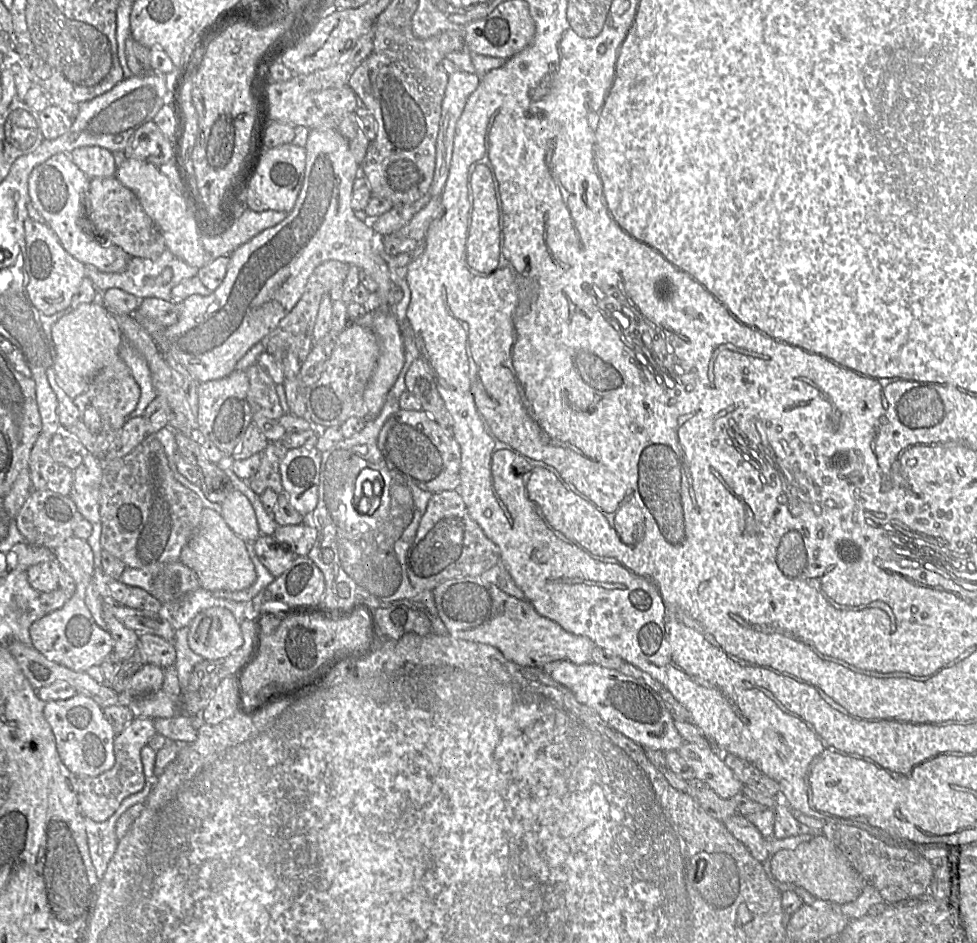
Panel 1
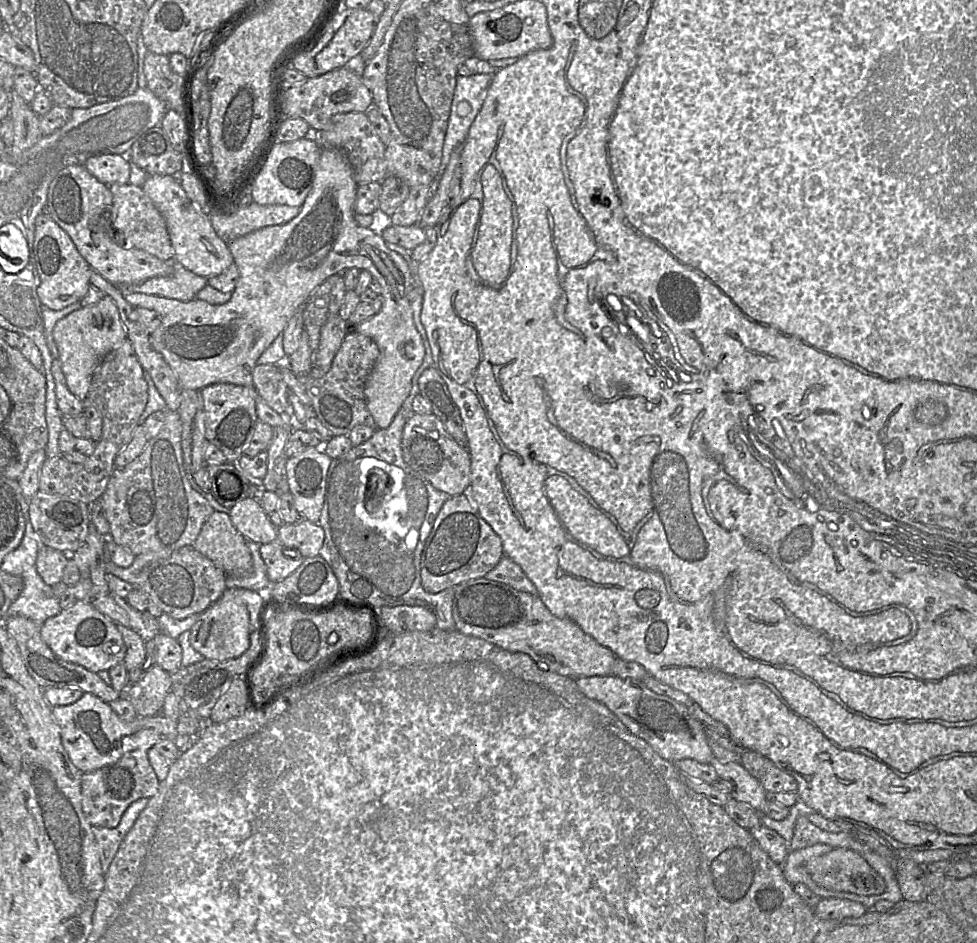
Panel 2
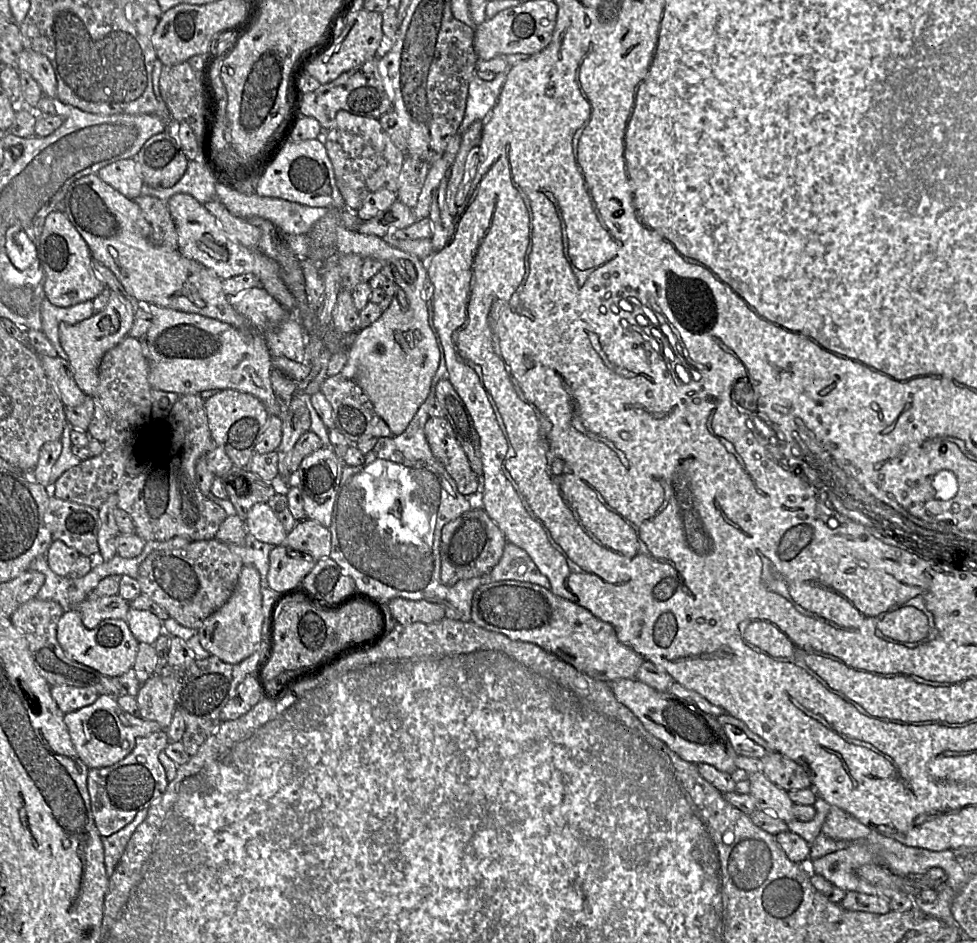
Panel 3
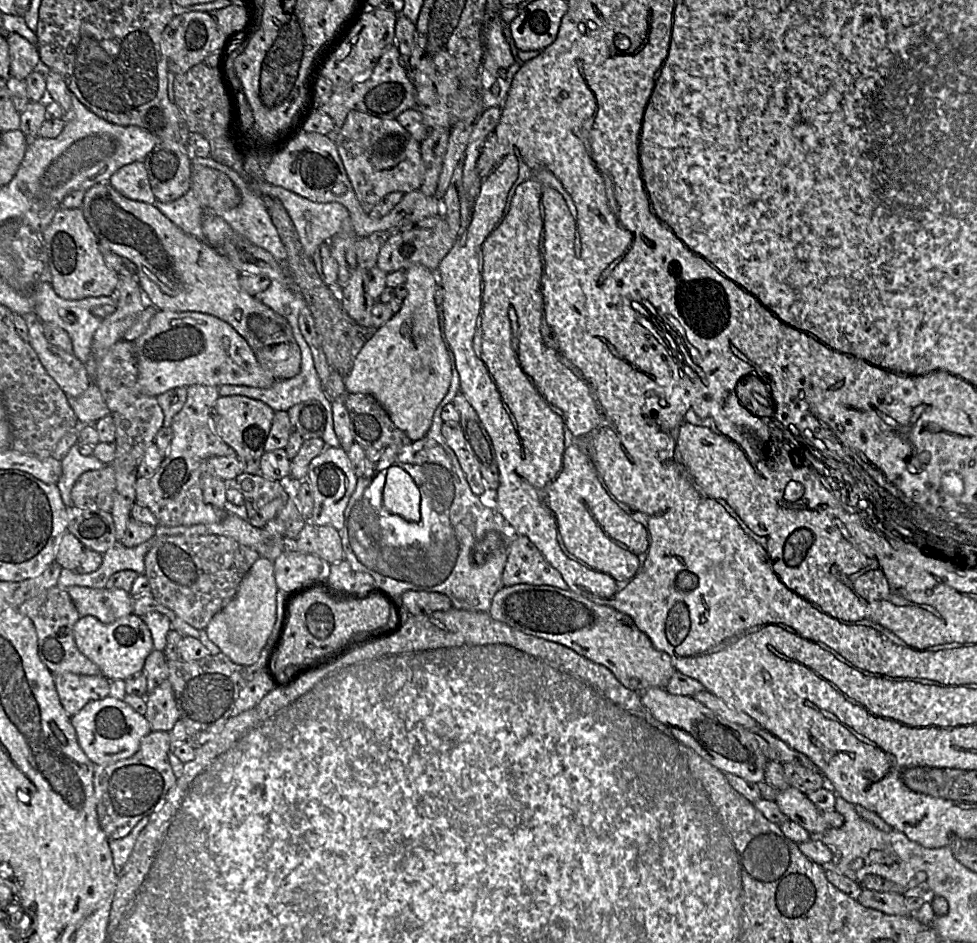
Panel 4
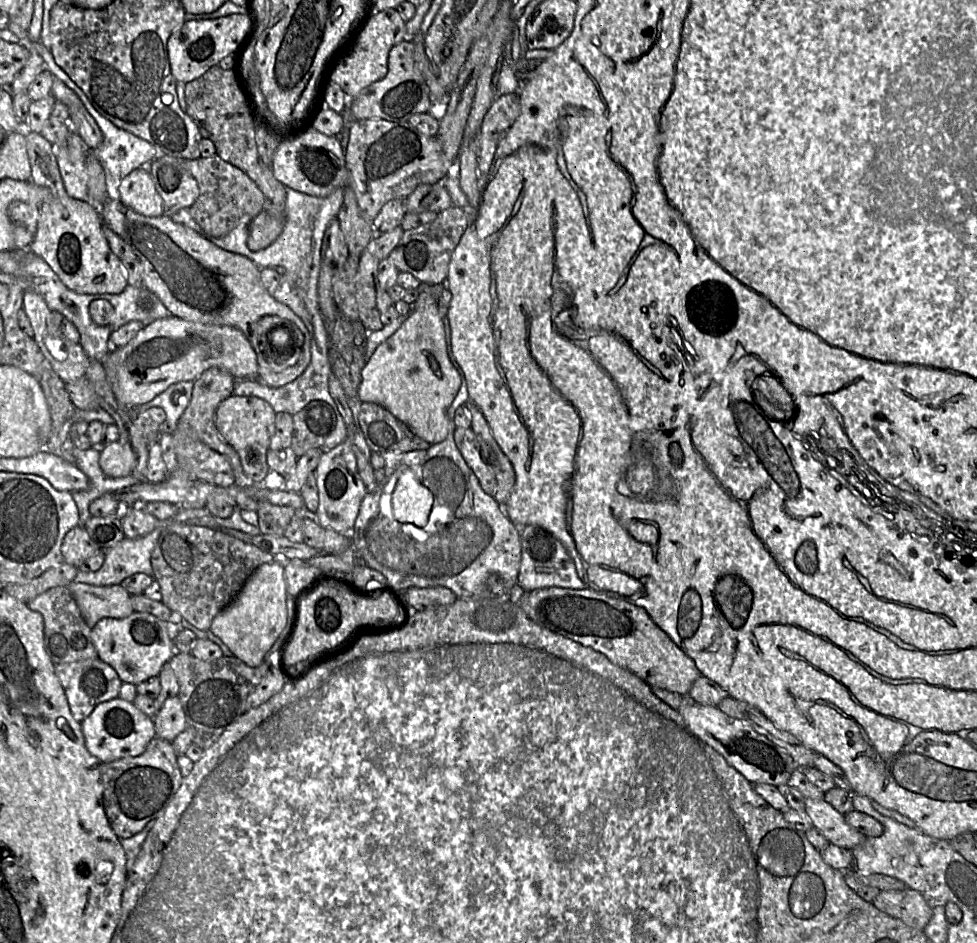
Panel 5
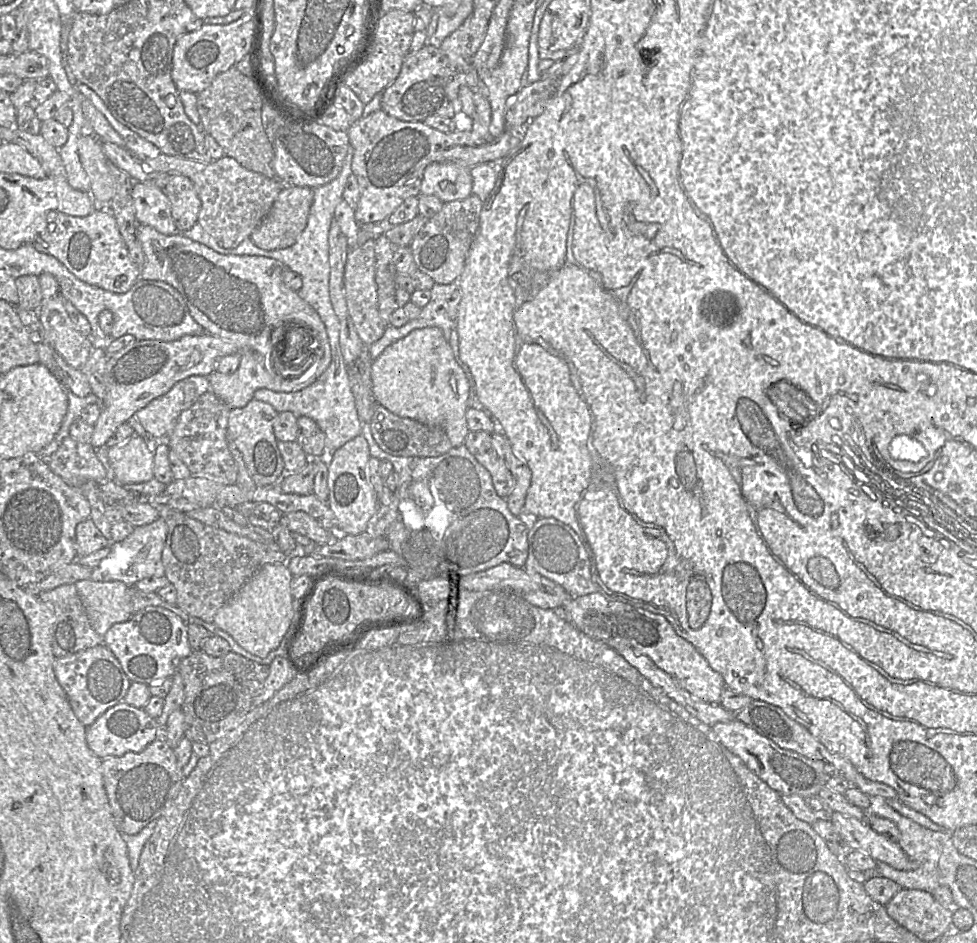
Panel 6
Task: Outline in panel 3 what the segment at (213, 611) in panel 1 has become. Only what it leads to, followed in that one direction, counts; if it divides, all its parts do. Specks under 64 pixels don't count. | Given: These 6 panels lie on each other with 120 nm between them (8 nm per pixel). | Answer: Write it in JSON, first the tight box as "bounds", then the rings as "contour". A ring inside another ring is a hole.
{"bounds":[197,565,263,664],"contour":[[[244,565],[229,599],[203,621],[197,635],[201,646],[210,655],[226,663],[237,664],[249,657],[258,647],[263,619],[260,574],[252,565]]]}

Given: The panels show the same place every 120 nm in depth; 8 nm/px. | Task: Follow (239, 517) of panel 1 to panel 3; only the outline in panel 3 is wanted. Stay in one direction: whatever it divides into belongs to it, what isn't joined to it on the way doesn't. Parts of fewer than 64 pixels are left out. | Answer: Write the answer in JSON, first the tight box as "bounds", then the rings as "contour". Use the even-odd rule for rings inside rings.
{"bounds":[244,502,287,546],"contour":[[[266,502],[253,505],[244,523],[247,532],[257,540],[273,546],[283,546],[287,533]]]}

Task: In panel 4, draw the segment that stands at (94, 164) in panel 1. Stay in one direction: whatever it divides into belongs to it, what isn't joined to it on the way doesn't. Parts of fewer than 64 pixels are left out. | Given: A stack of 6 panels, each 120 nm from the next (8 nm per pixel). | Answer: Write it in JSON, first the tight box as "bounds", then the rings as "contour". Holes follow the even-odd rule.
{"bounds":[109,161,157,205],"contour":[[[135,161],[118,169],[110,177],[109,184],[128,199],[151,205],[157,201],[142,161]]]}

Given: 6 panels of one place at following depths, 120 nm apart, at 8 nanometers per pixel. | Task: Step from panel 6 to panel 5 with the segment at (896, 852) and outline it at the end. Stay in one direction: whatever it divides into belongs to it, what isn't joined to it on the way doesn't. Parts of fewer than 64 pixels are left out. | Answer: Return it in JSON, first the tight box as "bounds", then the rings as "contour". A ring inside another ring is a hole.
{"bounds":[804,798,866,850],"contour":[[[806,798],[804,812],[812,820],[814,827],[832,844],[852,850],[866,838],[846,822],[844,814],[838,812],[824,799]]]}

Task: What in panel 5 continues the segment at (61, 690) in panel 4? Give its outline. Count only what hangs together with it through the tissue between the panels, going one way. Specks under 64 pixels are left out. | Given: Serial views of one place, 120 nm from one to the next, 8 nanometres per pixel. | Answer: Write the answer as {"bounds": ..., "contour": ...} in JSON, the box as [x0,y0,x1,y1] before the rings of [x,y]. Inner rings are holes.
{"bounds":[54,657,123,723],"contour":[[[98,657],[57,664],[54,672],[63,687],[71,714],[79,723],[87,718],[98,704],[117,698],[123,683],[117,672]]]}

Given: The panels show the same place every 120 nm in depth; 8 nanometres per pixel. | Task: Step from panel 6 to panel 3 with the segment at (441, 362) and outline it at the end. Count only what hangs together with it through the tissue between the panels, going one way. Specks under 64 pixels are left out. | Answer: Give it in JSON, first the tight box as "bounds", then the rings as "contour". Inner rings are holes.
{"bounds":[303,210,440,435],"contour":[[[342,210],[330,211],[309,232],[309,253],[303,265],[316,264],[323,270],[329,261],[343,255],[357,254],[378,260],[382,265],[380,273],[386,276],[388,282],[397,285],[390,306],[380,318],[359,330],[341,375],[361,387],[392,434],[400,435],[429,397],[433,378],[440,365],[440,349],[429,323],[428,305],[423,294],[424,284],[428,280],[427,262],[392,247],[381,237],[347,229],[336,211]]]}

